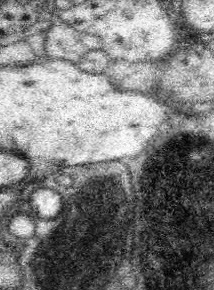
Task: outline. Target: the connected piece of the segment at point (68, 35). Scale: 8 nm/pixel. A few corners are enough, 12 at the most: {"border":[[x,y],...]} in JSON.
{"border":[[55,21],[46,35],[45,58],[78,64],[87,53],[82,37]]}

